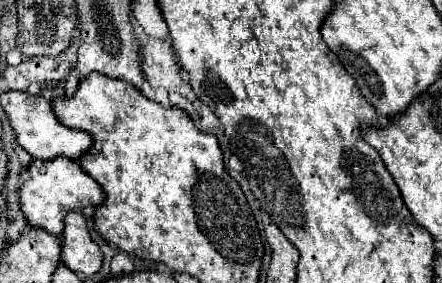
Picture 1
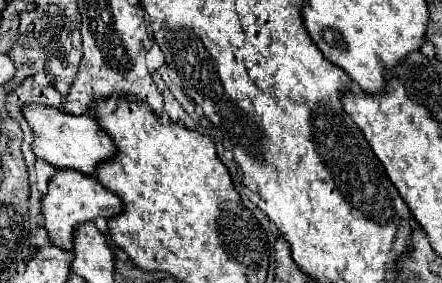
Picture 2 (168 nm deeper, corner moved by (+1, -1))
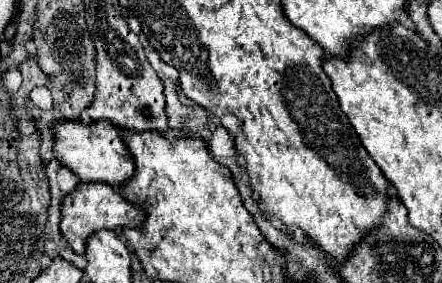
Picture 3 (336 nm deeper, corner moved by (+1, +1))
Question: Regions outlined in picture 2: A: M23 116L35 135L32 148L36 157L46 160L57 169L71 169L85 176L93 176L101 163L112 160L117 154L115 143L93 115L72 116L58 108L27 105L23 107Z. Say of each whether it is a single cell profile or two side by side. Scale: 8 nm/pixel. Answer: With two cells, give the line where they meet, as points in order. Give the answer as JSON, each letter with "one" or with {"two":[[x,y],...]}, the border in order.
{"A":"one"}

